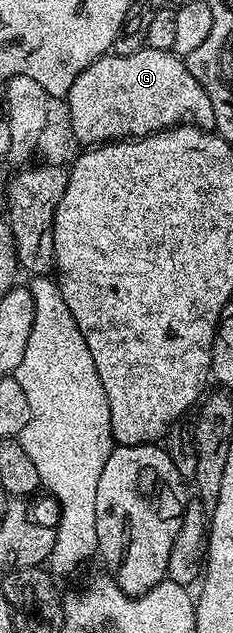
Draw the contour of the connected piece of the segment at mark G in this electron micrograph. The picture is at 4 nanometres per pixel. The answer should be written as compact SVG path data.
M144 47L136 50L136 54L100 56L96 62L83 67L80 78L72 82L72 90L64 99L71 112L72 131L82 146L150 136L153 132L175 128L178 124L194 124L209 132L216 129L216 114L212 111L208 90L204 90L204 86L192 78L192 70L188 70L185 59L175 56L173 51Z

